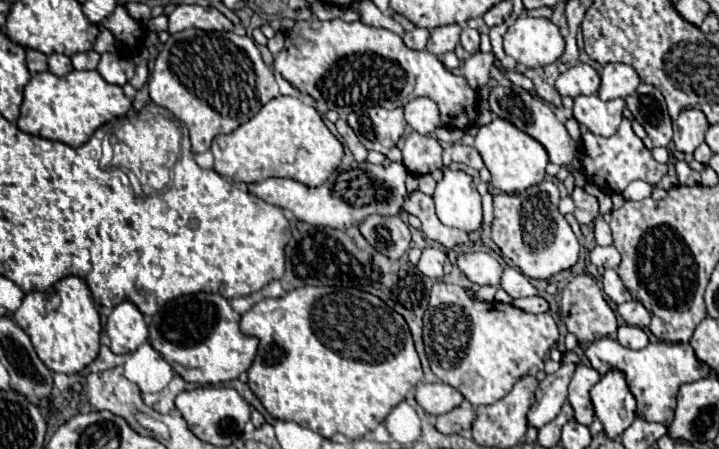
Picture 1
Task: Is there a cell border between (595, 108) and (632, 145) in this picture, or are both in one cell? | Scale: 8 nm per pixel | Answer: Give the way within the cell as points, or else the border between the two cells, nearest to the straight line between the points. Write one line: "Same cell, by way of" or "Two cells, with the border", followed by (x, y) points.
Two cells, with the border (589, 131), (593, 132), (595, 135), (598, 136), (613, 136), (618, 131), (621, 121), (624, 118)

